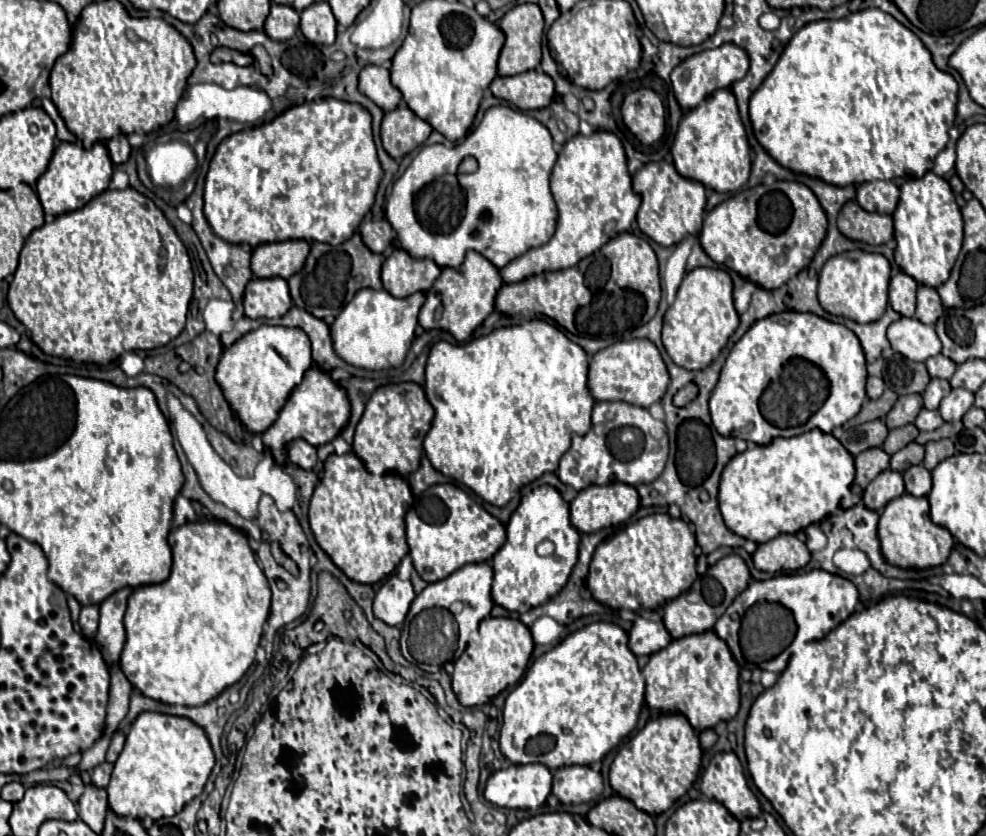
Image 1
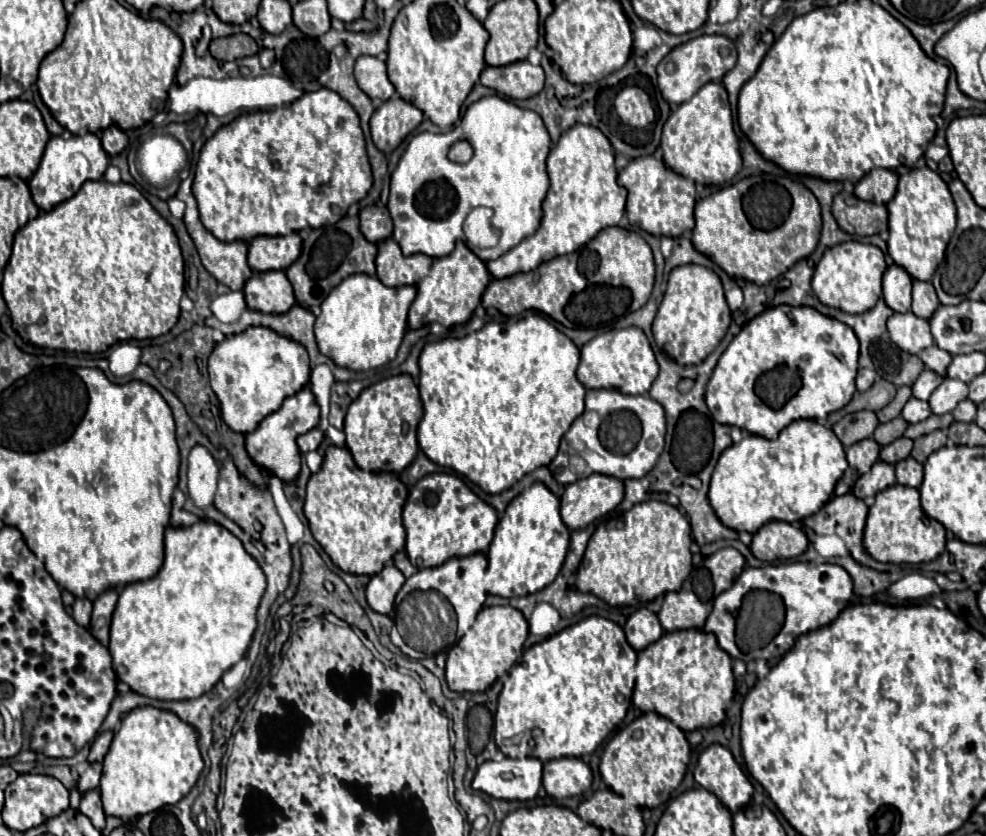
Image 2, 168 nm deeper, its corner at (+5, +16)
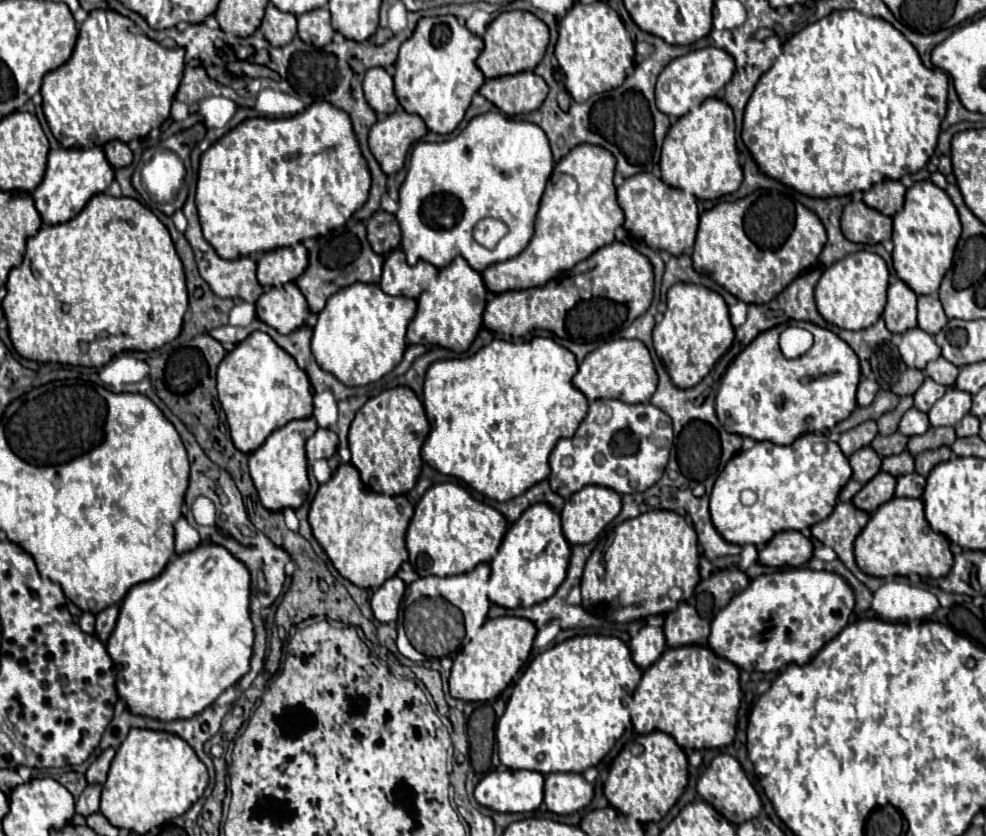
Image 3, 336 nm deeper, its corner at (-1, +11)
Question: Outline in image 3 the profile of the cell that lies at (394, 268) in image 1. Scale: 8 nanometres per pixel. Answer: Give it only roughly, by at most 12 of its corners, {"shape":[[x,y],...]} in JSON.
{"shape":[[395,249],[385,257],[379,287],[417,299],[437,277],[431,263],[411,267]]}

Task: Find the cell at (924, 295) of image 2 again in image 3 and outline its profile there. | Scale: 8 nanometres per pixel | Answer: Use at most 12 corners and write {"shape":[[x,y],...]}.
{"shape":[[931,295],[917,299],[919,329],[937,335],[947,325],[941,301]]}

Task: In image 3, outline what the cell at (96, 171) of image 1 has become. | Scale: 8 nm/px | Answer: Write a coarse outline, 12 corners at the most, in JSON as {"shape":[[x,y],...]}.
{"shape":[[53,149],[31,193],[59,225],[115,179],[101,149]]}

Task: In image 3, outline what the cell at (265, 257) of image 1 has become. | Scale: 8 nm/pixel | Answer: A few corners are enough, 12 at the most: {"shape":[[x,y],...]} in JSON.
{"shape":[[281,247],[257,261],[263,287],[281,287],[307,269],[307,249]]}

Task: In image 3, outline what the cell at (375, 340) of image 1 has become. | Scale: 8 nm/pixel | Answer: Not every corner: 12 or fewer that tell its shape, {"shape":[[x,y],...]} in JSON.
{"shape":[[355,283],[329,297],[311,353],[343,385],[393,371],[417,301]]}

